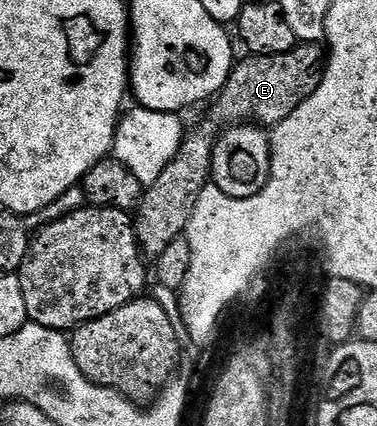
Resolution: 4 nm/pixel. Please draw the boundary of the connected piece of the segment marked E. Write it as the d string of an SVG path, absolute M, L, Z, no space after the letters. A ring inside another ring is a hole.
M301 43L287 53L249 55L244 58L234 62L229 79L212 100L213 112L209 119L203 120L194 131L186 134L171 165L167 165L167 169L159 173L159 181L148 184L142 194L135 212L135 226L137 244L146 260L156 261L163 249L171 245L171 241L184 236L199 193L203 193L203 189L211 183L213 144L219 129L252 123L272 129L291 117L291 113L295 113L295 109L299 109L299 105L303 105L303 101L307 101L307 97L311 97L321 83L327 51L321 43Z

